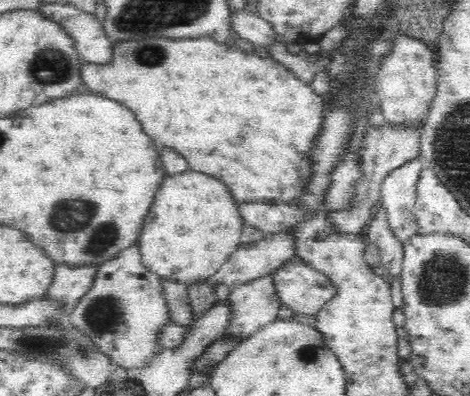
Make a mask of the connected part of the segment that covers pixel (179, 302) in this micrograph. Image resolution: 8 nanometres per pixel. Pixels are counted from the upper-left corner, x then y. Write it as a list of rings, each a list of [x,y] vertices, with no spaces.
[[[159,277],[163,298],[170,312],[170,320],[183,328],[190,329],[194,325],[192,308],[189,308],[188,284]]]

